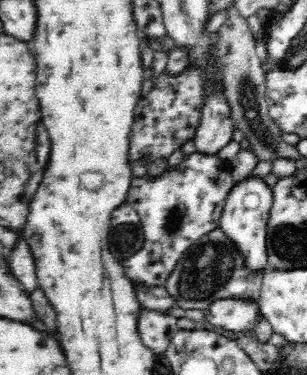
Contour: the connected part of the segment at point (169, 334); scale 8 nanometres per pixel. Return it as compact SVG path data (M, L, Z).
M142 308L137 321L141 341L154 354L164 353L174 334L179 332L177 318L159 310Z

